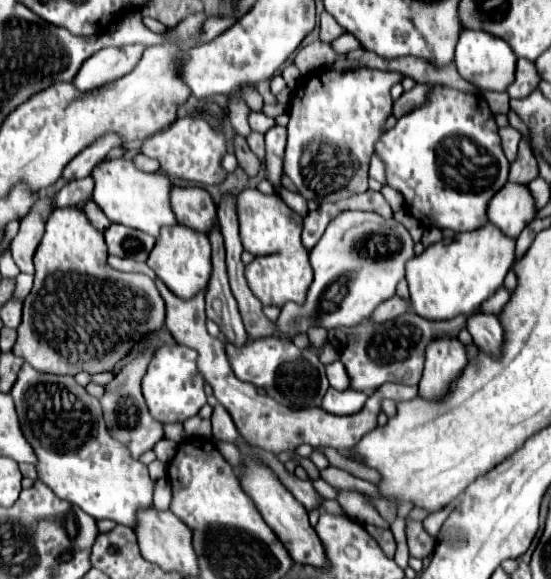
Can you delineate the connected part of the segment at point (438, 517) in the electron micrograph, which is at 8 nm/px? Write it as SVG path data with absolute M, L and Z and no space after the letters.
M447 504L447 506L443 506L441 510L437 510L437 512L429 514L429 518L427 518L427 520L423 520L425 530L435 538L435 536L437 536L437 532L439 532L439 528L441 528L441 524L445 522L445 518L447 518L453 510L455 510L455 504Z

